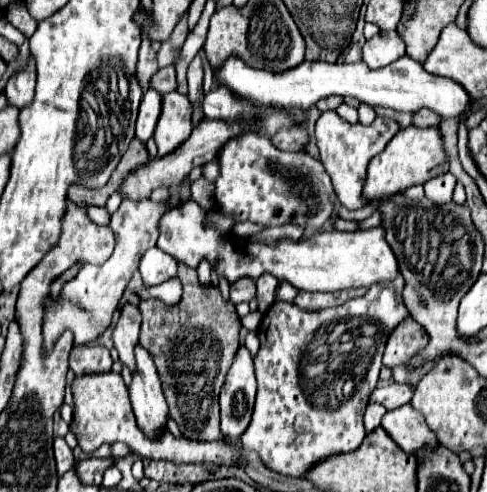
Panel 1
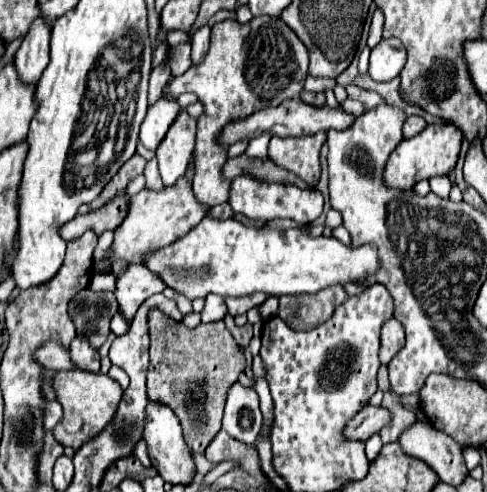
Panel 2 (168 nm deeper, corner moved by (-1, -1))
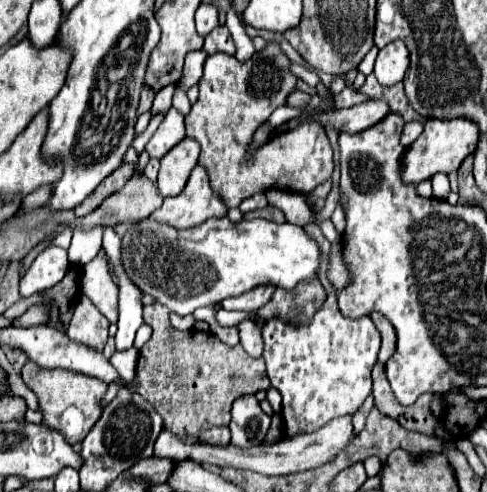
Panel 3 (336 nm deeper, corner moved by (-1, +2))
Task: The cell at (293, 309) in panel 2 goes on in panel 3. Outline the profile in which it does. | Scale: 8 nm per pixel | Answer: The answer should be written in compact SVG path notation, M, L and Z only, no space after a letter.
M318 279L308 281L306 285L298 285L292 291L276 289L272 299L258 311L258 317L270 319L280 317L286 323L292 325L304 325L308 323L314 313L322 307L326 301L326 289Z

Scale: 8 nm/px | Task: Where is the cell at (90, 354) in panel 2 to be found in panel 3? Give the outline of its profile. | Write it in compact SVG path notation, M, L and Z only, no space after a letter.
M82 297L78 299L78 305L74 307L74 317L70 321L68 337L76 343L102 351L108 339L108 325L110 323L94 307L94 303L90 303L88 297Z

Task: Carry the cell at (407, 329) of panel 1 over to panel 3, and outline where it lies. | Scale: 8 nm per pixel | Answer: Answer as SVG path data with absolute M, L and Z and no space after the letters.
M372 313L370 317L372 317L376 329L378 329L380 335L382 335L382 349L380 349L378 361L380 361L380 363L386 363L386 361L392 357L392 353L396 351L396 331L394 331L392 323L386 321L386 317L384 317L382 313Z

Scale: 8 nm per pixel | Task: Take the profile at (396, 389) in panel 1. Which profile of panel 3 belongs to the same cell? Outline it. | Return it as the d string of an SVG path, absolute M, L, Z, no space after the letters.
M350 415L336 417L334 421L330 421L328 425L324 425L322 429L318 429L314 433L286 437L274 445L260 445L260 447L248 447L248 449L240 449L234 445L212 447L212 445L198 443L194 439L180 439L163 429L154 443L154 455L168 457L168 459L194 459L200 463L214 463L220 467L234 467L234 469L252 469L260 475L288 475L288 473L318 469L318 467L326 465L332 457L336 457L342 449L346 449L354 437L356 437L356 433L354 433Z

